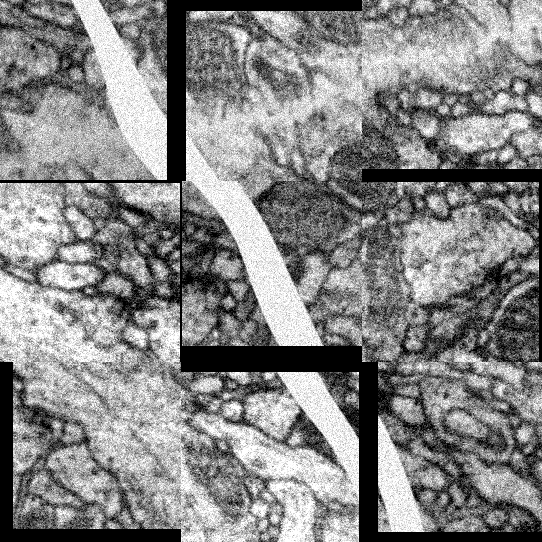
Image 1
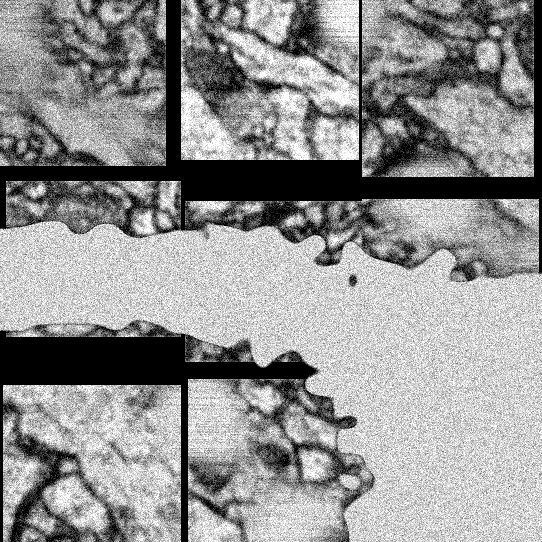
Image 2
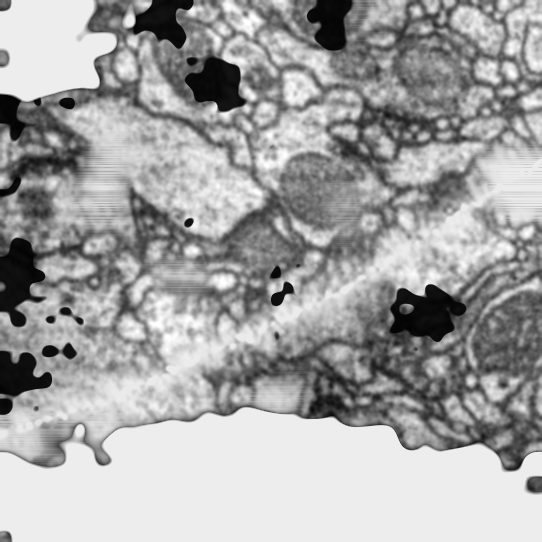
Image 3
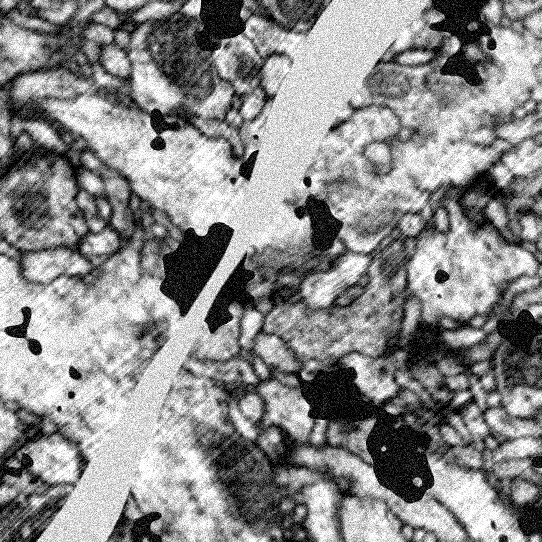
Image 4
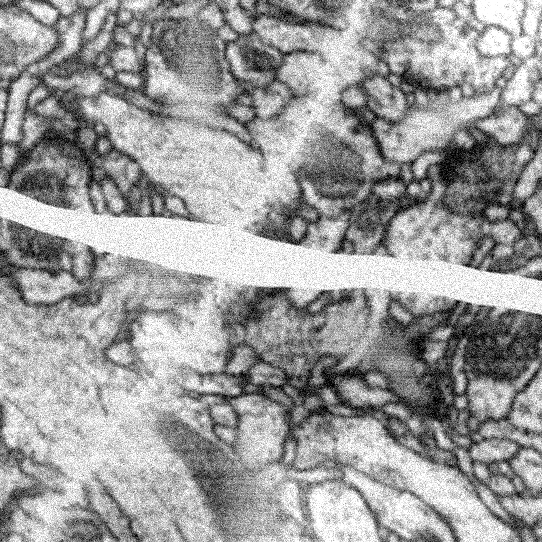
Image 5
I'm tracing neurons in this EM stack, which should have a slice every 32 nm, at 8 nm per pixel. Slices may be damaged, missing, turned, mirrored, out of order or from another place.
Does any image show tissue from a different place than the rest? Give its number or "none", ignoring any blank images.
none

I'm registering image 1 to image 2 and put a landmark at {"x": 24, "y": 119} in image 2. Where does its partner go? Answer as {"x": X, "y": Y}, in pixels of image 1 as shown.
{"x": 445, "y": 474}

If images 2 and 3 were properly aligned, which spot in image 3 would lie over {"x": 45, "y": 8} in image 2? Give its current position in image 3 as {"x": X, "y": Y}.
{"x": 429, "y": 381}

